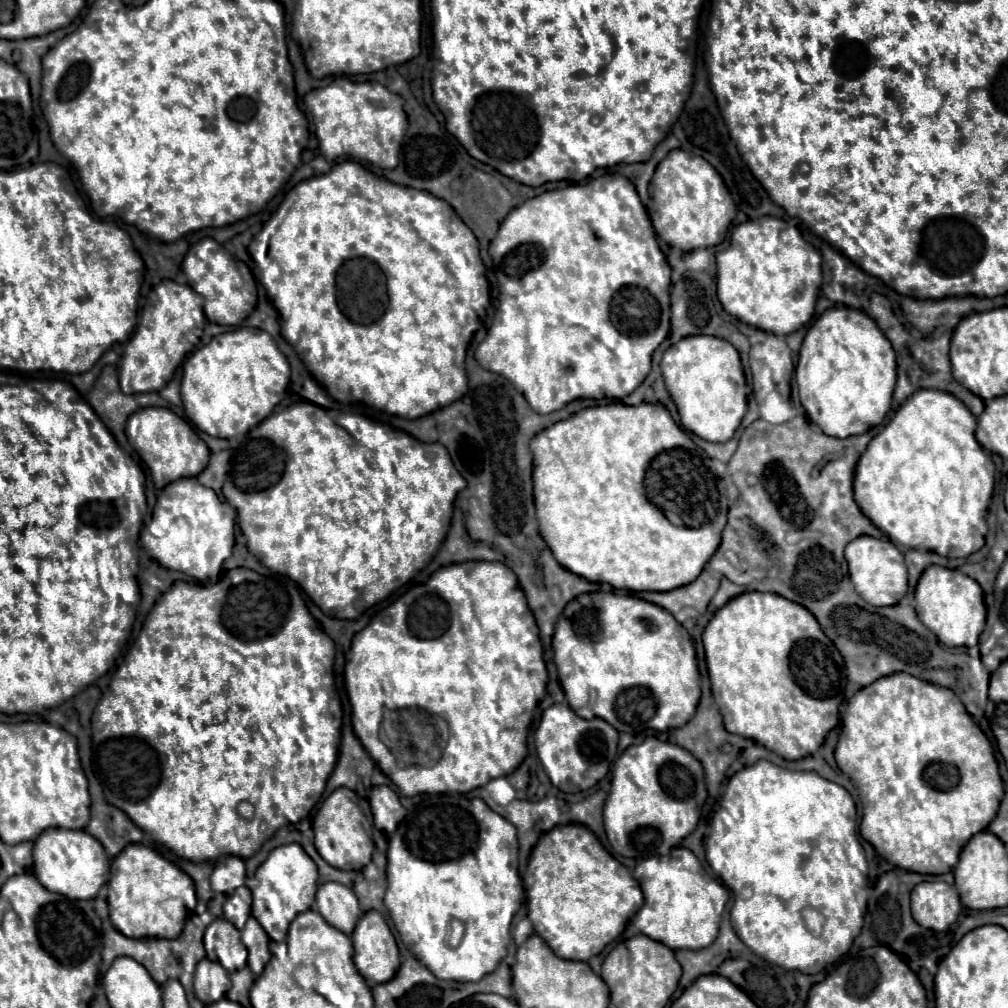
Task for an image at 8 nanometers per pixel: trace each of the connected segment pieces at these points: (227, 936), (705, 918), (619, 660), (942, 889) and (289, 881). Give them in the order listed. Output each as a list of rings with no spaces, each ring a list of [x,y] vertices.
[[[214,919],[204,933],[206,957],[220,963],[226,971],[238,971],[246,967],[248,951],[240,941],[240,931],[226,919]]]
[[[674,847],[672,853],[666,856],[654,856],[644,859],[636,865],[634,877],[638,879],[638,883],[642,887],[644,905],[634,915],[632,921],[644,935],[652,937],[654,941],[660,941],[660,943],[668,945],[674,951],[676,949],[704,949],[716,939],[718,925],[720,925],[720,919],[722,919],[722,911],[726,907],[726,901],[728,901],[730,893],[720,881],[706,875],[706,871],[700,865],[698,857],[690,849]]]
[[[613,591],[584,593],[564,607],[556,623],[552,649],[566,701],[584,719],[600,717],[618,731],[642,733],[646,729],[666,731],[682,727],[696,711],[700,675],[692,639],[666,609],[654,603],[633,594],[619,595]]]
[[[934,881],[918,883],[912,889],[912,917],[918,925],[932,931],[944,931],[952,925],[962,911],[956,887]]]
[[[298,843],[280,845],[274,851],[270,851],[268,859],[258,867],[256,881],[258,885],[251,891],[254,897],[252,915],[266,929],[268,927],[266,911],[268,911],[272,927],[276,927],[280,933],[288,933],[288,925],[292,923],[292,919],[314,905],[314,897],[318,889],[318,867]]]

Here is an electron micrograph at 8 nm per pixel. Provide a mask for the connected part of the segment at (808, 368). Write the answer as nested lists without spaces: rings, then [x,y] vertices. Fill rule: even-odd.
[[[832,307],[826,309],[820,319],[816,319],[802,341],[796,365],[796,381],[800,389],[800,403],[806,409],[808,419],[826,435],[838,439],[864,435],[870,427],[880,425],[890,411],[892,393],[896,387],[896,355],[876,321],[864,311],[852,307]]]

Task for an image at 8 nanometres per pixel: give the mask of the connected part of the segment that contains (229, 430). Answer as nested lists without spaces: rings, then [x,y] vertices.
[[[240,327],[240,329],[226,331],[222,335],[212,337],[208,345],[196,349],[186,359],[182,367],[180,395],[188,413],[186,417],[190,419],[192,425],[196,425],[200,431],[212,437],[228,439],[234,435],[246,435],[254,425],[264,421],[282,399],[288,387],[288,381],[290,381],[290,367],[284,353],[278,349],[274,337],[262,329]]]

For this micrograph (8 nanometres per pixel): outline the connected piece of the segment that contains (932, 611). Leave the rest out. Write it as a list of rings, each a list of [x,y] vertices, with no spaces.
[[[930,565],[920,575],[916,585],[916,613],[946,647],[978,645],[978,637],[986,625],[986,607],[980,585],[958,569],[946,569],[940,565]]]

